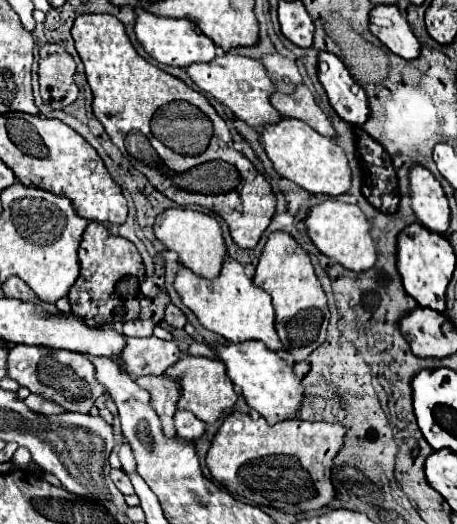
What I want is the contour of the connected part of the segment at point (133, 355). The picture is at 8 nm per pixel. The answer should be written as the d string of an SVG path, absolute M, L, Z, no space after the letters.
M155 336L127 338L125 350L121 350L121 368L131 378L147 374L163 374L171 364L179 360L179 348L175 342L165 342Z

